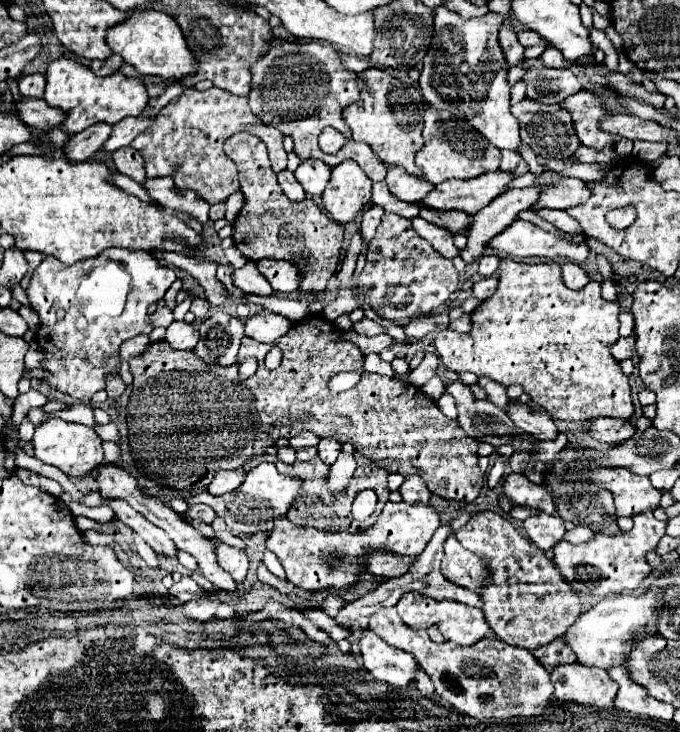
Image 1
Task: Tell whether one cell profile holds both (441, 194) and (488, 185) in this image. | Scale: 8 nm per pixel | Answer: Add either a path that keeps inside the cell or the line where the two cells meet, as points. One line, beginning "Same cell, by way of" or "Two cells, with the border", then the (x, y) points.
Same cell, by way of (442, 195)

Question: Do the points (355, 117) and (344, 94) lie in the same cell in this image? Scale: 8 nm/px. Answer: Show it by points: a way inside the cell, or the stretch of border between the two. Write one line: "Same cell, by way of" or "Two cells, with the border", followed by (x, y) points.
Two cells, with the border (359, 74), (360, 98), (343, 110), (343, 118), (351, 129), (352, 137), (356, 141), (368, 144), (369, 150), (372, 150), (374, 155), (387, 168)

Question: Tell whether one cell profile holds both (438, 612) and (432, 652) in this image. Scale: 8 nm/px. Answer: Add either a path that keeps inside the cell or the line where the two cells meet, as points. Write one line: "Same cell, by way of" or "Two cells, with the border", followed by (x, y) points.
Two cells, with the border (395, 606), (398, 615), (402, 618), (402, 621), (406, 625), (408, 625), (408, 627), (412, 627), (412, 629), (415, 630), (427, 630)

